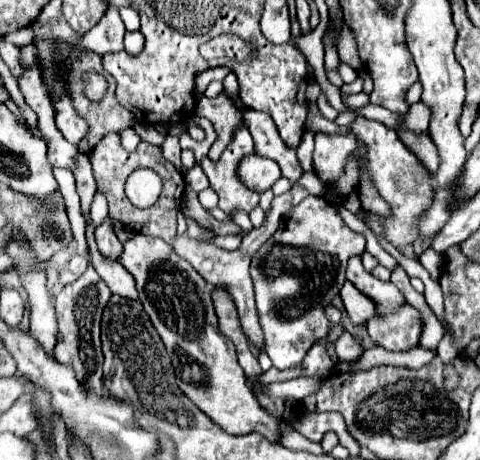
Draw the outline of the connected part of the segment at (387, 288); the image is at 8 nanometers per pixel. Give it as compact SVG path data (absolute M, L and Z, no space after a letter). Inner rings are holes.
M355 255L355 257L349 259L347 279L375 303L377 315L391 315L401 305L407 303L403 293L391 281L379 281L379 279L375 279L371 273L367 273L363 269L361 255Z

